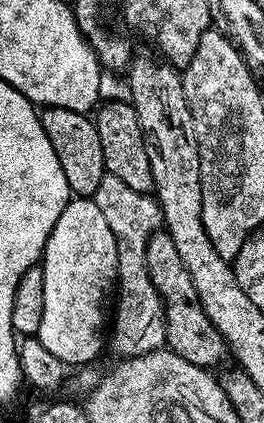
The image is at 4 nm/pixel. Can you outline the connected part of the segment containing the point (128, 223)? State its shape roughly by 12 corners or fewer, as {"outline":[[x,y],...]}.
{"outline":[[105,173],[94,195],[118,248],[110,350],[161,349],[164,302],[146,268],[160,204]]}

